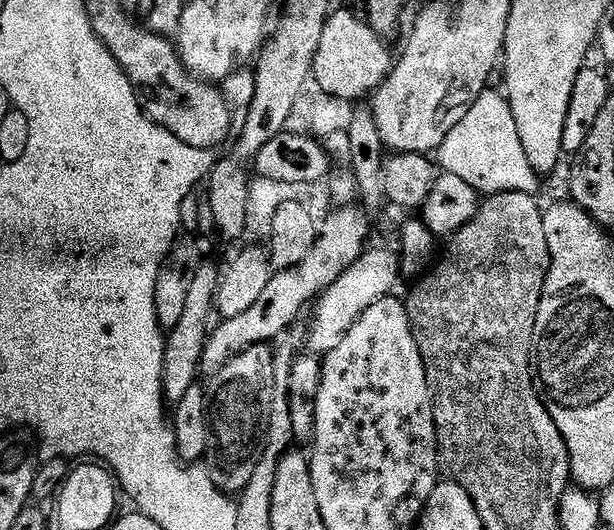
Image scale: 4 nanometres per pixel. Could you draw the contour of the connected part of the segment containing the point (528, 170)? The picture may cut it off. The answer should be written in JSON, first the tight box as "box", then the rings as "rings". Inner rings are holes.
{"box":[439,89,539,196],"rings":[[[487,89],[475,105],[447,133],[439,148],[439,167],[446,175],[454,175],[467,185],[471,185],[482,196],[498,195],[504,191],[518,191],[536,196],[539,176],[531,161],[527,161],[527,153],[523,149],[523,141],[519,141],[519,129],[515,129],[515,117],[511,113],[508,98],[500,90]]]}

